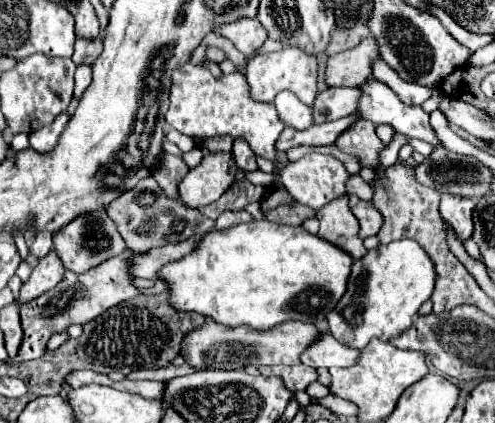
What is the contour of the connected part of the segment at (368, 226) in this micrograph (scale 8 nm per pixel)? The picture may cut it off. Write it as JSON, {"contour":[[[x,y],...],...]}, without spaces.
{"contour":[[[349,196],[349,208],[359,220],[359,238],[365,240],[367,236],[375,236],[383,224],[383,216],[373,208],[371,202],[363,202],[357,196]]]}

